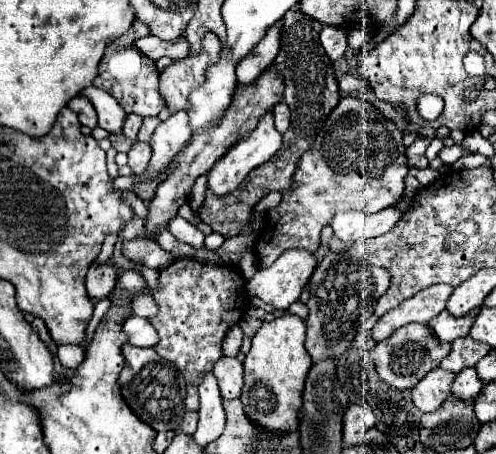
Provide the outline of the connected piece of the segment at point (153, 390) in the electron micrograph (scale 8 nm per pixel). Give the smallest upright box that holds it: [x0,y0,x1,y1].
[119,346,185,430]

